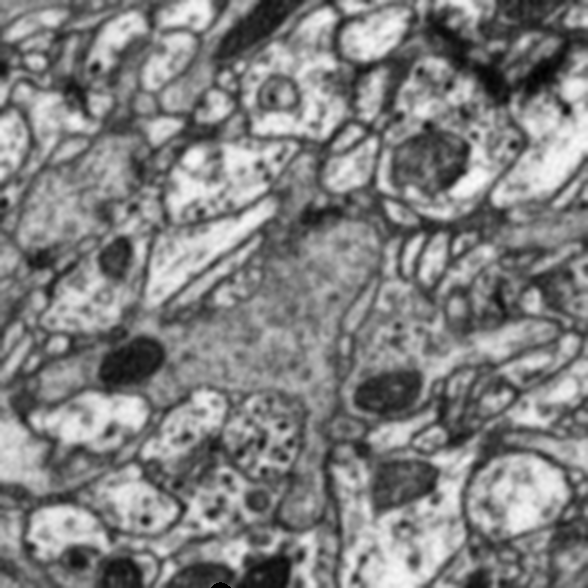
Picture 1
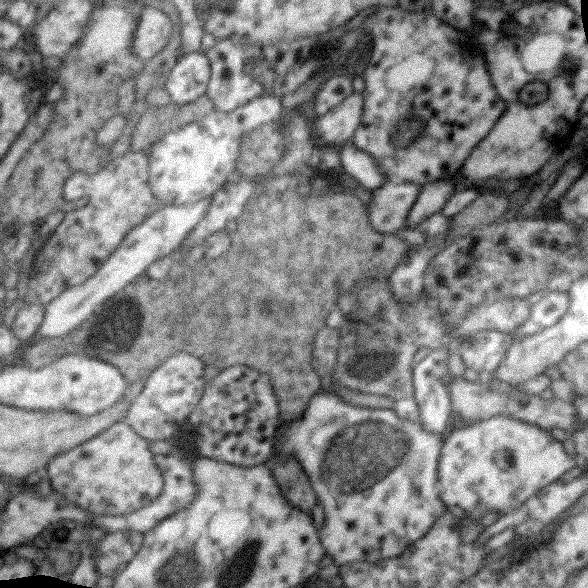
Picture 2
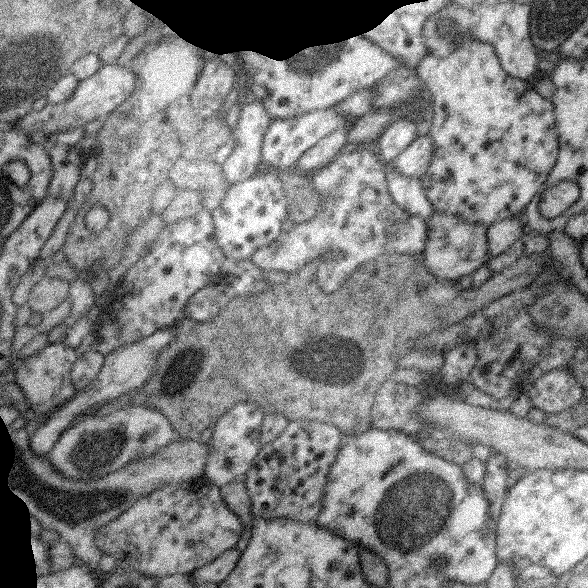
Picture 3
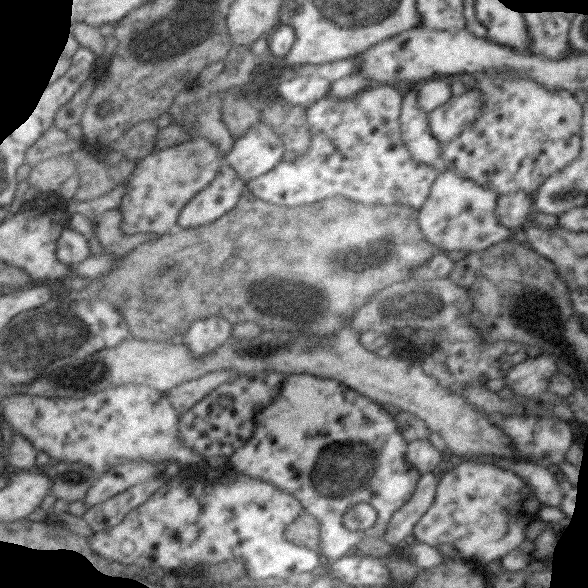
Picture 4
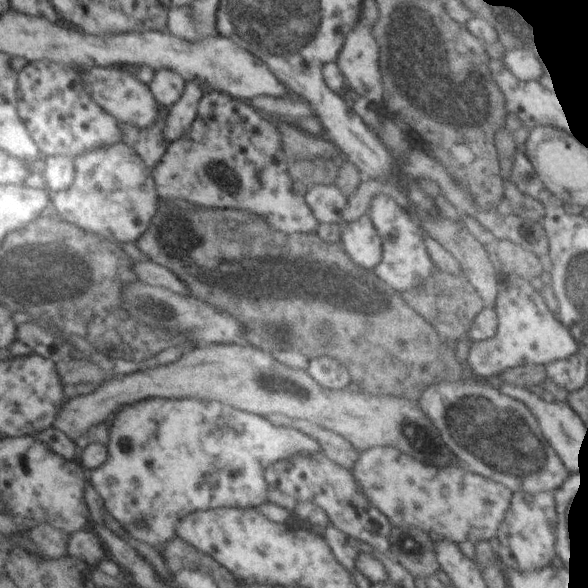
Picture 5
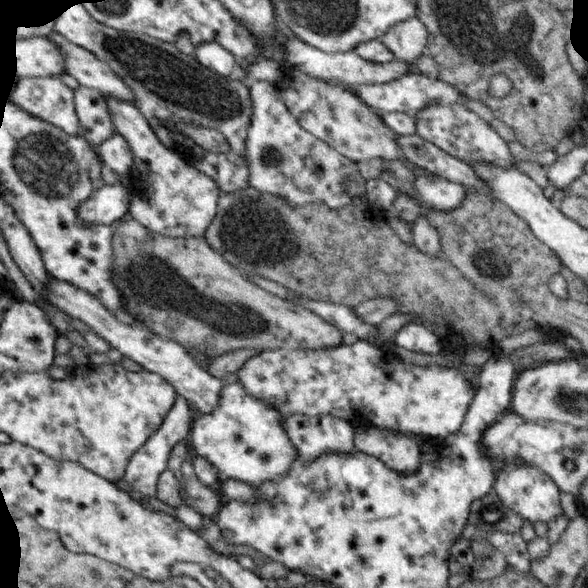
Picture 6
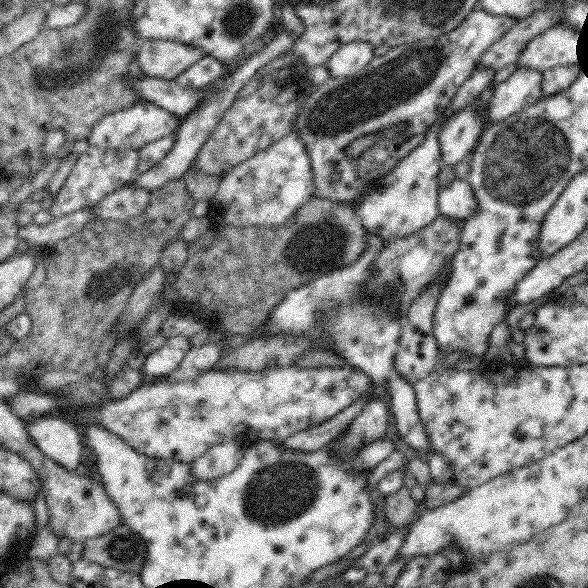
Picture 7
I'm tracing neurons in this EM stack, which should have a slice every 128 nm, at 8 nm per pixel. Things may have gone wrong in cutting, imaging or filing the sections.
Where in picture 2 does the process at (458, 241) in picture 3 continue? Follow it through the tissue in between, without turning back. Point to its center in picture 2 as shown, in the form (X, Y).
(391, 207)

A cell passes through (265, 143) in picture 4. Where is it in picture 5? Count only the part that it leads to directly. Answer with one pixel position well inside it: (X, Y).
(326, 202)

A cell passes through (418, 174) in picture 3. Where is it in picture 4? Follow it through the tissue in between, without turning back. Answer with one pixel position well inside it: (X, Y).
(461, 113)

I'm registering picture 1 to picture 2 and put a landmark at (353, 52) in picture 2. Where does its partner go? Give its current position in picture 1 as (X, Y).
(378, 84)

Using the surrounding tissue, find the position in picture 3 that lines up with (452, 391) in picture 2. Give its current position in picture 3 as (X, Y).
(517, 439)

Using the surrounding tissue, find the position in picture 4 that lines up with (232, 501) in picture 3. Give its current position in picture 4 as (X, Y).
(177, 415)

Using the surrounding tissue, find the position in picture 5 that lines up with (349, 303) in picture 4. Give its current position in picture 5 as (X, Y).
(199, 316)

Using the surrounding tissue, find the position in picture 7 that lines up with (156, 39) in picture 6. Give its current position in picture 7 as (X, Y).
(407, 43)

